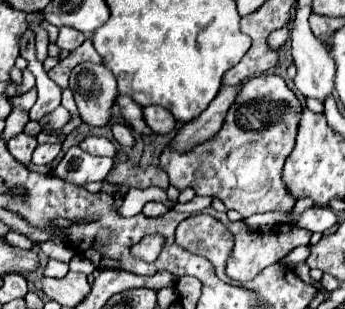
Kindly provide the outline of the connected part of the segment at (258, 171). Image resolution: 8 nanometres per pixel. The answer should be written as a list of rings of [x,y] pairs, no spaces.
[[[262,74],[250,78],[230,106],[216,138],[186,154],[164,148],[160,166],[178,190],[194,188],[200,196],[220,198],[228,210],[238,210],[242,218],[262,212],[288,212],[296,200],[286,192],[280,176],[296,144],[300,110],[300,100],[280,76]]]

